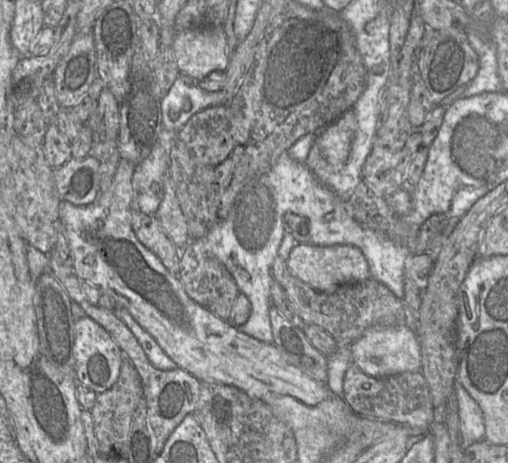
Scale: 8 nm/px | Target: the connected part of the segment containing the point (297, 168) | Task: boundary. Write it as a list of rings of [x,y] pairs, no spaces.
[[[286,151],[279,156],[268,172],[251,180],[242,188],[228,216],[224,220],[217,222],[204,237],[204,247],[207,253],[226,267],[234,278],[240,293],[244,294],[251,304],[251,313],[246,323],[236,325],[238,331],[259,341],[273,343],[269,317],[269,308],[272,305],[270,289],[274,280],[271,268],[275,258],[278,256],[280,244],[286,233],[283,217],[287,212],[307,218],[310,244],[317,246],[351,245],[359,248],[368,262],[371,279],[384,284],[399,299],[403,299],[406,262],[412,256],[408,245],[402,240],[361,226],[349,214],[345,199],[339,198],[314,175],[304,162],[292,159]]]

